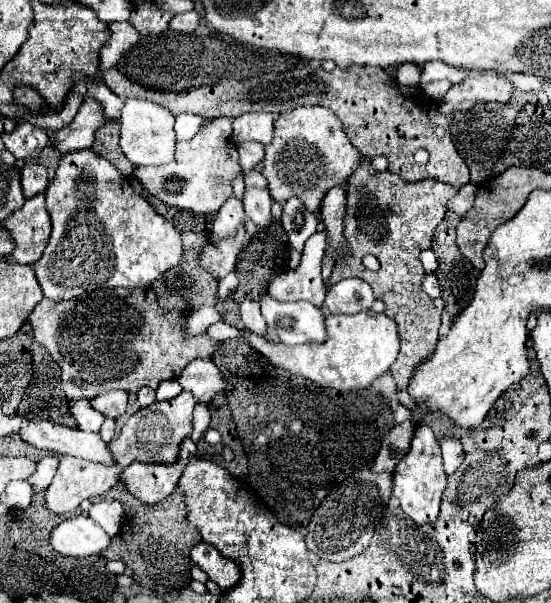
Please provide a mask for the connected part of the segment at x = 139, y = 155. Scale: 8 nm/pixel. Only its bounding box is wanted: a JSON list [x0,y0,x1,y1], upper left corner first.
[121,99,175,165]

